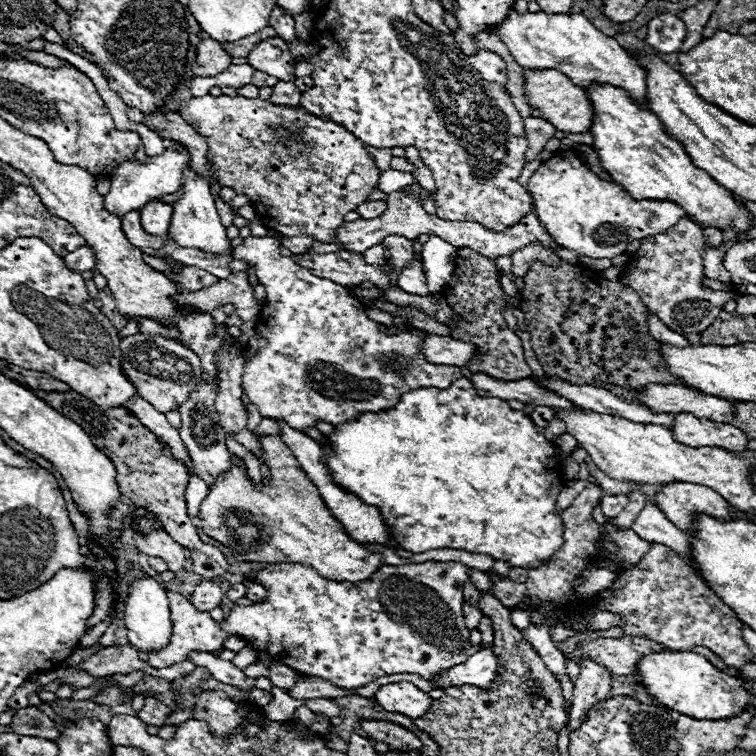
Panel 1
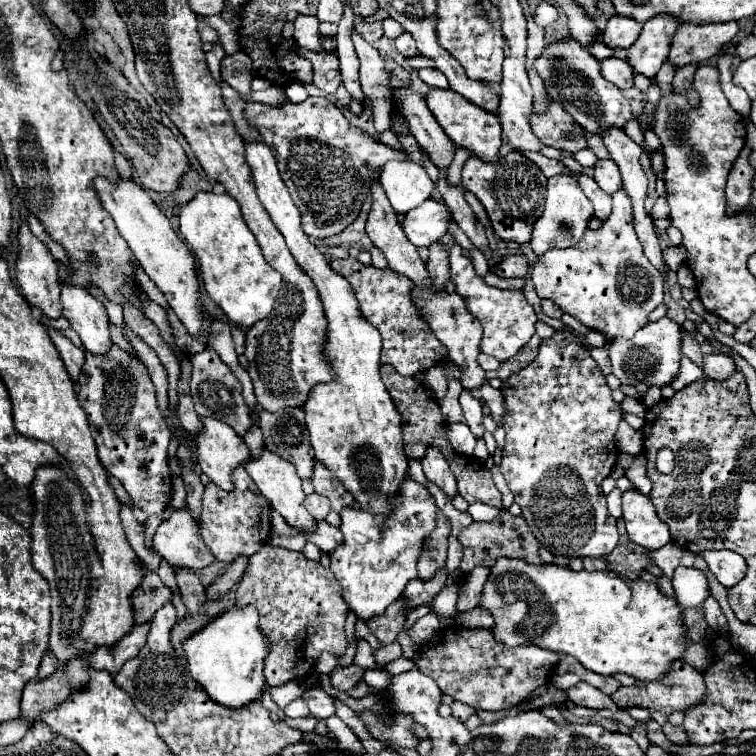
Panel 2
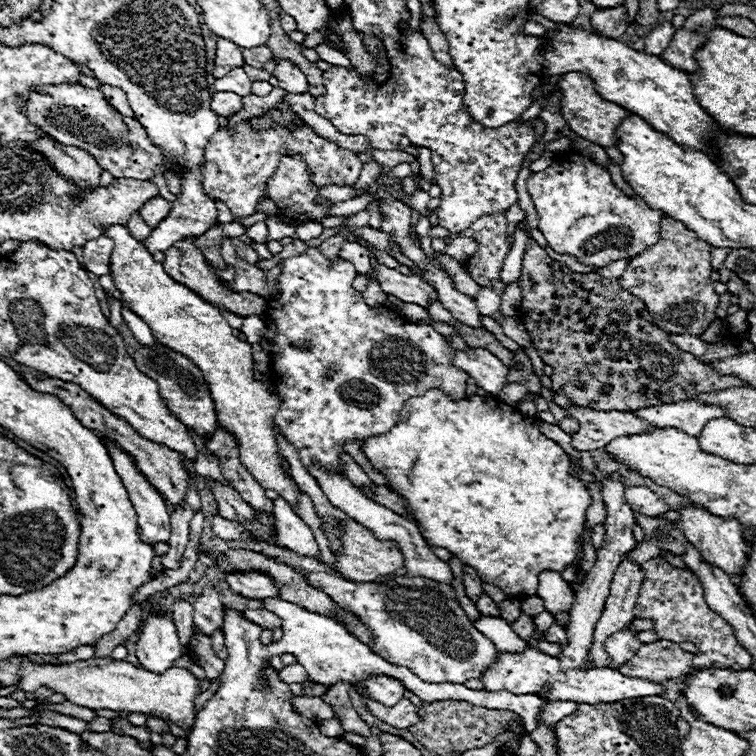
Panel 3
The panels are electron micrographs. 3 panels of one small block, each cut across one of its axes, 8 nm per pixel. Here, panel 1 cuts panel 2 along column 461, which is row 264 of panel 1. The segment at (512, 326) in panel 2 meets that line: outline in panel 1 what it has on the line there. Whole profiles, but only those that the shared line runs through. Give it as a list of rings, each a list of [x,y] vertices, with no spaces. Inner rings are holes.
[[[248,236],[240,246],[232,250],[234,260],[242,260],[256,270],[258,280],[266,286],[266,300],[262,302],[260,316],[256,320],[256,330],[262,330],[260,336],[252,336],[246,344],[244,374],[242,374],[242,392],[258,408],[260,416],[284,418],[292,428],[304,430],[314,426],[318,420],[330,424],[342,424],[362,412],[378,412],[392,408],[404,392],[416,388],[448,388],[454,380],[462,378],[462,370],[456,366],[438,366],[428,364],[418,348],[422,330],[412,334],[386,334],[378,328],[378,322],[370,320],[364,312],[364,304],[348,292],[346,286],[340,286],[332,280],[318,278],[306,268],[294,264],[290,256],[280,256],[278,238],[274,236]]]

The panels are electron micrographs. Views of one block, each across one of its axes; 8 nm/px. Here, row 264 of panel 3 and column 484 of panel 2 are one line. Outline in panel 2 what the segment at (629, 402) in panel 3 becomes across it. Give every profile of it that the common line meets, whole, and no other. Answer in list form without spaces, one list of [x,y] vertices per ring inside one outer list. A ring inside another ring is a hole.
[[[502,510],[498,518],[494,518],[492,522],[472,522],[458,534],[458,540],[462,544],[462,554],[464,554],[458,570],[464,576],[474,566],[494,566],[498,558],[518,558],[530,564],[542,564],[540,542],[536,540],[536,536],[532,536],[532,530],[528,528],[524,516],[512,516],[508,510]]]

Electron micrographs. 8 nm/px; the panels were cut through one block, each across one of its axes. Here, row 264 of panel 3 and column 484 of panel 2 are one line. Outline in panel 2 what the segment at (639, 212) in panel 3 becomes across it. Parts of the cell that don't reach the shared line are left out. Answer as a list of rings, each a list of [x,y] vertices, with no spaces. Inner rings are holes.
[[[500,558],[492,566],[488,582],[484,586],[480,606],[490,610],[496,624],[494,636],[508,648],[522,644],[536,644],[560,654],[574,656],[584,668],[612,676],[628,674],[636,680],[654,682],[660,680],[676,660],[682,660],[688,642],[688,626],[682,618],[682,608],[674,598],[666,598],[658,584],[644,580],[630,580],[612,572],[572,572],[558,564],[528,564],[524,560]]]

